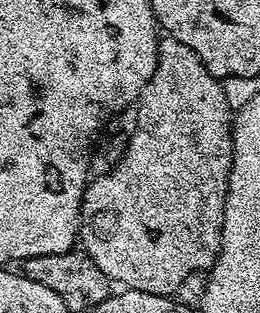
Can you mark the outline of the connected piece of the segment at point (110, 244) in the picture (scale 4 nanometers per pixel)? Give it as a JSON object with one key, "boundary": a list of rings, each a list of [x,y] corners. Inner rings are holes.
{"boundary":[[[165,35],[159,41],[159,60],[157,69],[151,75],[148,86],[139,98],[141,114],[137,117],[137,130],[129,133],[129,146],[124,157],[112,166],[110,173],[102,177],[94,176],[85,186],[85,194],[81,200],[81,223],[82,230],[79,234],[80,248],[93,260],[95,267],[103,271],[103,275],[109,277],[110,282],[126,289],[135,291],[147,291],[151,295],[163,295],[172,297],[180,294],[181,284],[188,279],[192,273],[204,274],[213,268],[217,262],[217,256],[221,250],[221,232],[223,231],[223,211],[227,199],[227,187],[229,176],[233,170],[233,119],[234,110],[229,109],[227,98],[224,95],[222,82],[212,77],[203,67],[199,55],[187,47],[187,43],[179,43],[179,39]]]}

